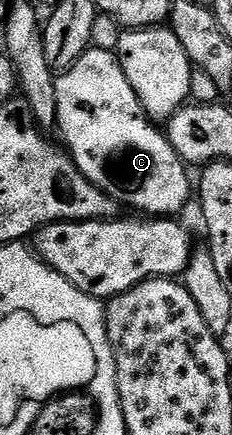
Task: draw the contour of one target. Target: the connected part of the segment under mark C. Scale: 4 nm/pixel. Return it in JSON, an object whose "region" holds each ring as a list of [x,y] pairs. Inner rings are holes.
{"region":[[[89,48],[83,55],[78,58],[69,69],[62,71],[56,77],[55,87],[57,88],[57,130],[63,133],[62,145],[68,154],[71,155],[73,161],[77,164],[77,168],[84,174],[87,179],[93,183],[101,192],[108,194],[116,204],[120,207],[132,206],[135,210],[140,210],[143,216],[179,216],[183,209],[187,206],[187,201],[193,198],[193,178],[187,175],[188,167],[185,165],[179,153],[171,147],[171,141],[166,133],[156,123],[148,118],[146,112],[141,108],[141,104],[137,100],[137,92],[133,92],[133,88],[129,88],[129,80],[125,80],[125,72],[121,68],[118,57],[110,50],[96,50]]]}

